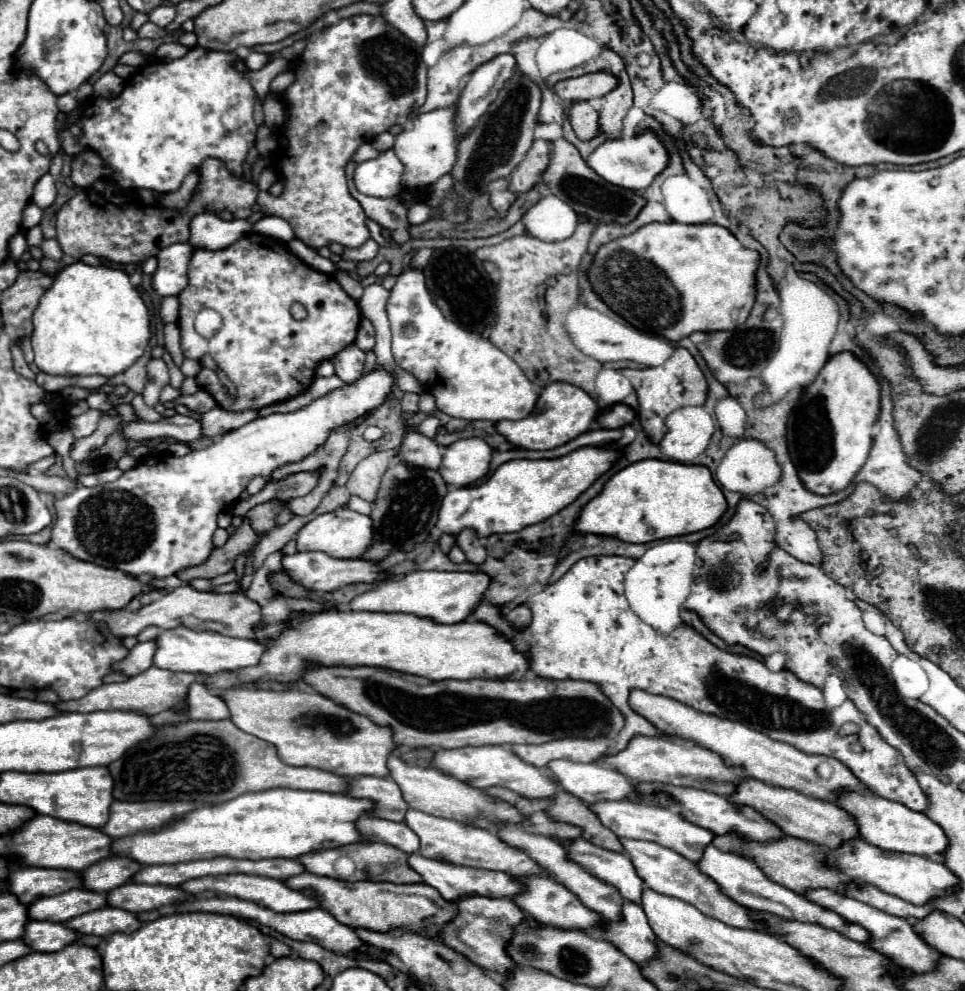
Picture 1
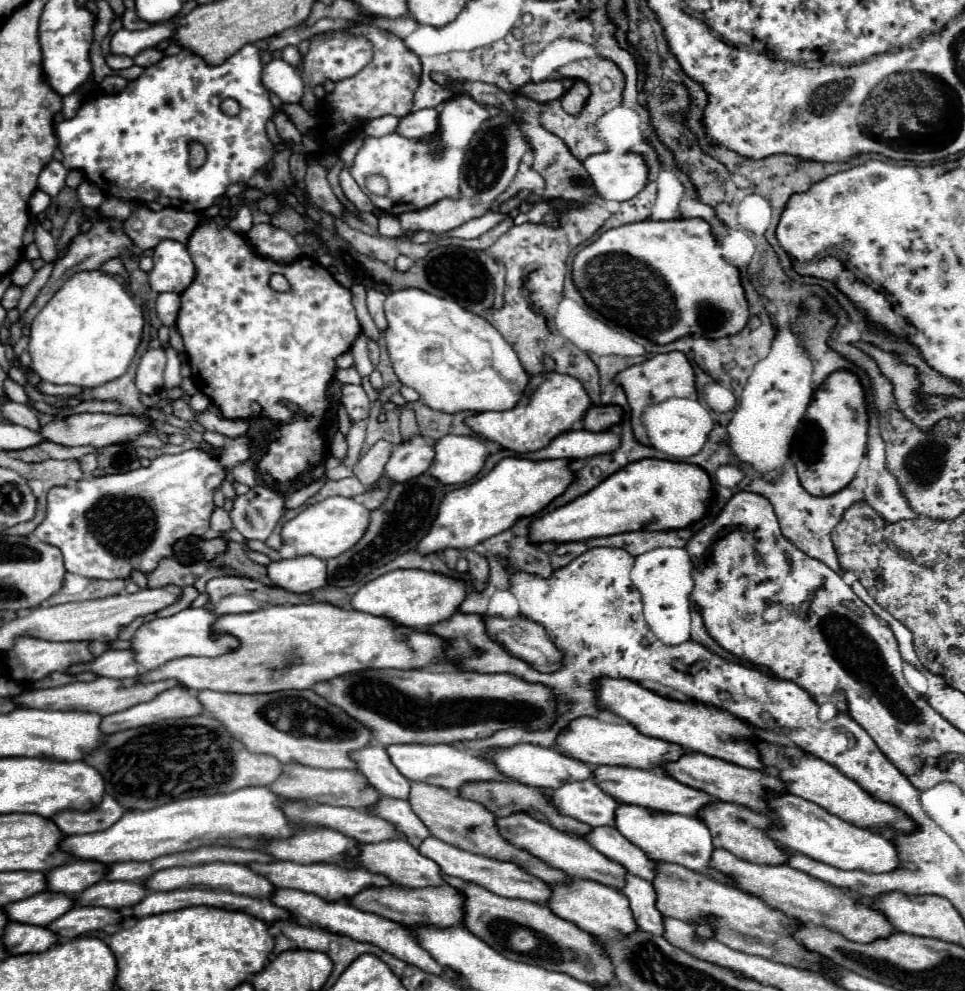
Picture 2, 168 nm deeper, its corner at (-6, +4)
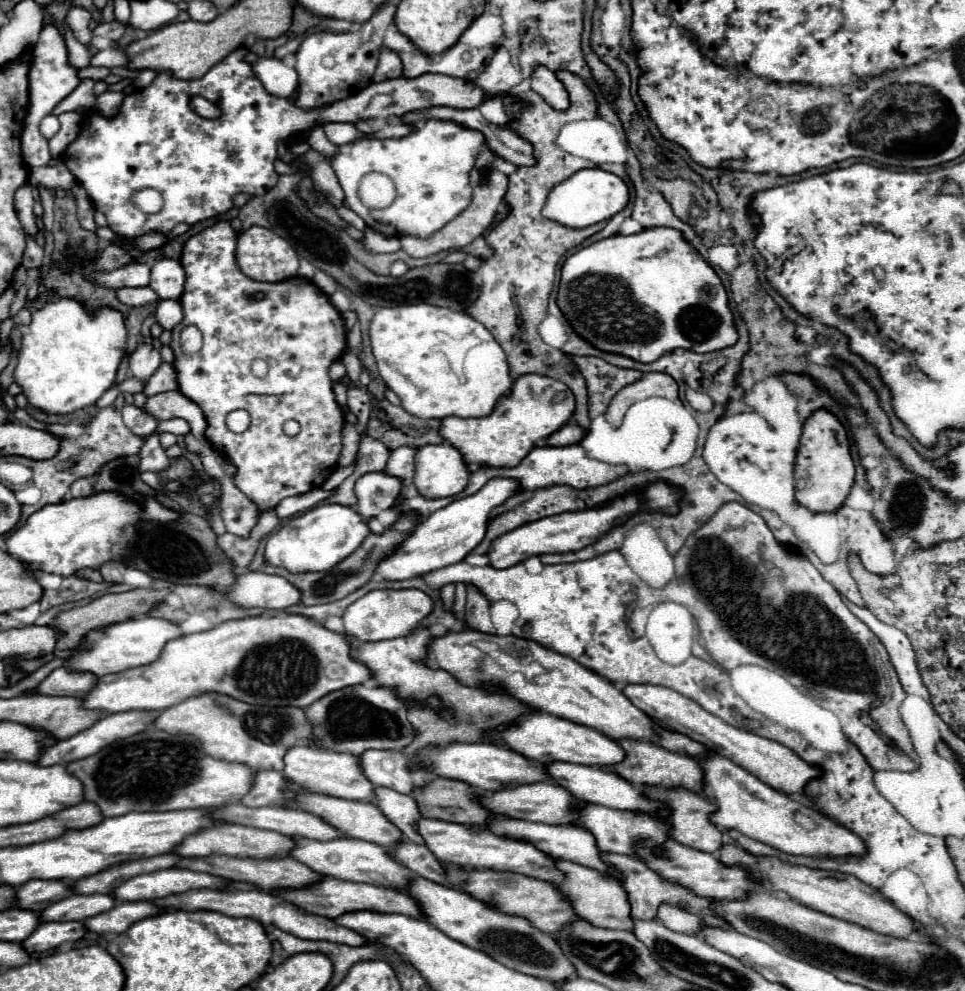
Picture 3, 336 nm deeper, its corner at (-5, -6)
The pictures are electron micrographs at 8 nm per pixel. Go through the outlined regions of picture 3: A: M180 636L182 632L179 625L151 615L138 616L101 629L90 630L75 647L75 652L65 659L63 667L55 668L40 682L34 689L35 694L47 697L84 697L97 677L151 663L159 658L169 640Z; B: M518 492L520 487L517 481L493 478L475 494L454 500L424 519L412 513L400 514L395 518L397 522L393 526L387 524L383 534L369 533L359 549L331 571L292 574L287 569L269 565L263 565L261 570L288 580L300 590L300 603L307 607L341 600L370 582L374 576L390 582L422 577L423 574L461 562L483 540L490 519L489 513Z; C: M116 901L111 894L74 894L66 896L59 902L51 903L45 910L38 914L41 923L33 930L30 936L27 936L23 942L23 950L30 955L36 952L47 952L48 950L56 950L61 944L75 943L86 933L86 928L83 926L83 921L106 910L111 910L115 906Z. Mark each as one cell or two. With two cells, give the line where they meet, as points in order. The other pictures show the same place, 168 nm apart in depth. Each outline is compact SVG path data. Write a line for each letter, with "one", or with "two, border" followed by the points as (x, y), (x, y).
A: two, border (62, 668), (72, 672), (90, 672), (98, 676)
B: two, border (421, 518), (397, 545), (375, 563), (372, 568), (372, 572), (375, 575)
C: two, border (82, 921), (61, 921), (41, 922)

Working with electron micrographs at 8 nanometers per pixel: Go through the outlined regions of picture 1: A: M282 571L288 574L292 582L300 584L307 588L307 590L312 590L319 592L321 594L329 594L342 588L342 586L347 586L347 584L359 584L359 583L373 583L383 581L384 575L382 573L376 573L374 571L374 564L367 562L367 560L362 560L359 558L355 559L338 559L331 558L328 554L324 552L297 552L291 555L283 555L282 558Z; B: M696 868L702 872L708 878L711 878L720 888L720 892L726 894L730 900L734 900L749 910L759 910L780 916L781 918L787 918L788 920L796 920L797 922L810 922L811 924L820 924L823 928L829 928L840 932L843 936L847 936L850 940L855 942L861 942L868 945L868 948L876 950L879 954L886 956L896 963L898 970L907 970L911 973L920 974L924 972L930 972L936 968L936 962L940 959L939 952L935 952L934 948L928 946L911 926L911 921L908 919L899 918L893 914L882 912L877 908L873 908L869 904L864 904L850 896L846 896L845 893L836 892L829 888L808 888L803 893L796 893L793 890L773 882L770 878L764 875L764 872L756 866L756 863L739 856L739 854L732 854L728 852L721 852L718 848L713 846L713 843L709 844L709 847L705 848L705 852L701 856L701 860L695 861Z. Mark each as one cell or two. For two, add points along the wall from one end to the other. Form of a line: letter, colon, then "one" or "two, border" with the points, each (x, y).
A: one
B: two, border (803, 893), (807, 899), (834, 911), (846, 922), (861, 925), (868, 934), (865, 943)

